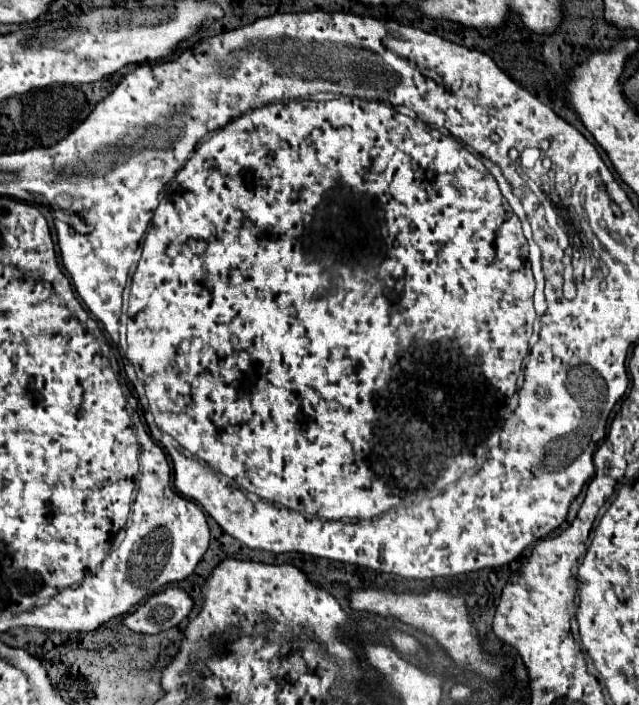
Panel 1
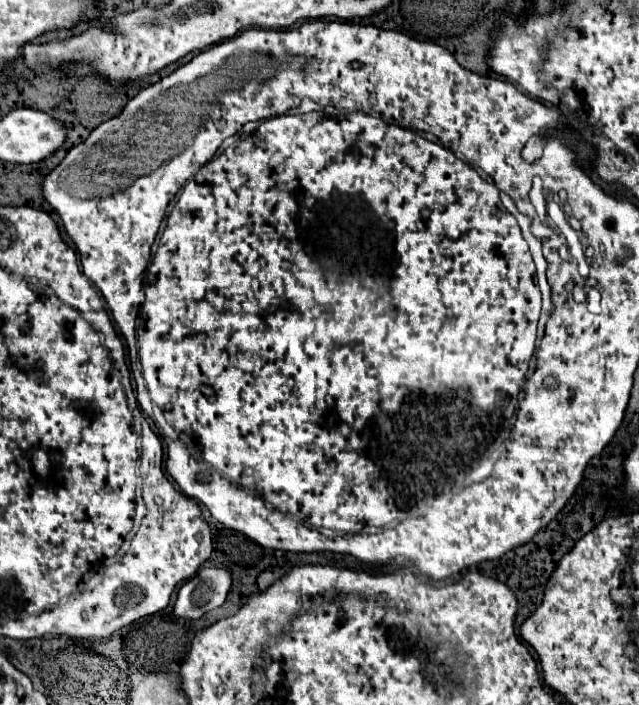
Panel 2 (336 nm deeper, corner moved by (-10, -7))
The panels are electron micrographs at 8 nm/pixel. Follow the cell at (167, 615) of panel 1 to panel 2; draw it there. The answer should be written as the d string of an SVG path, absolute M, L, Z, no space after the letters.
M201 568L179 588L173 614L179 618L197 620L225 602L229 586L231 576L227 570Z

